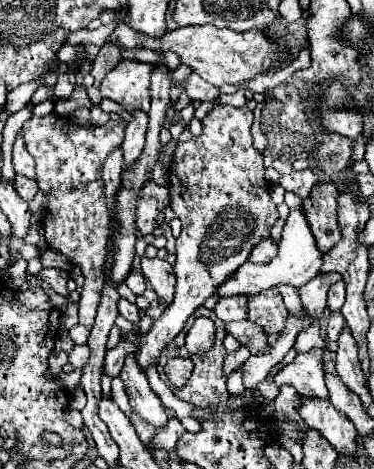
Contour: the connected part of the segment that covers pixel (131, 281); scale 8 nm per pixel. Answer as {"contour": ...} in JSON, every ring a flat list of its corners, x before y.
{"contour":[[132,271,132,273,128,275,128,279,126,279,126,285,130,287,130,291,132,291,134,295,142,295,142,293,146,291,146,277,144,277,142,273]]}

